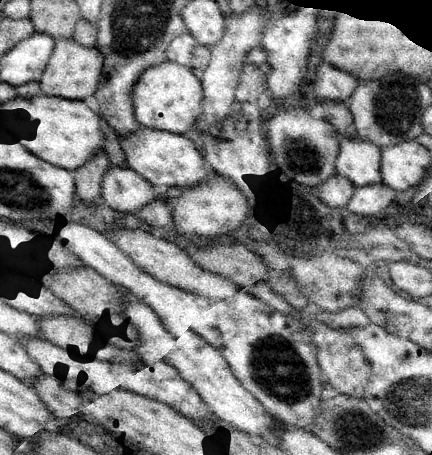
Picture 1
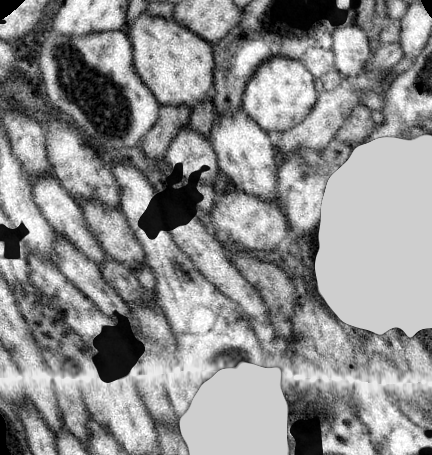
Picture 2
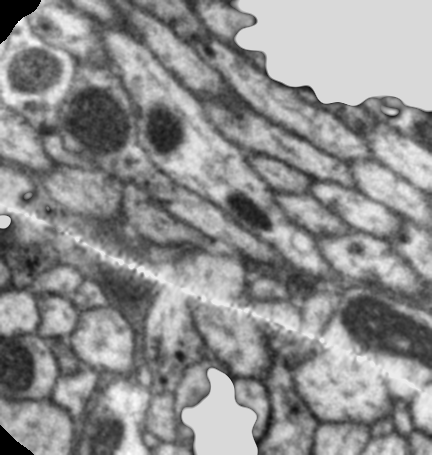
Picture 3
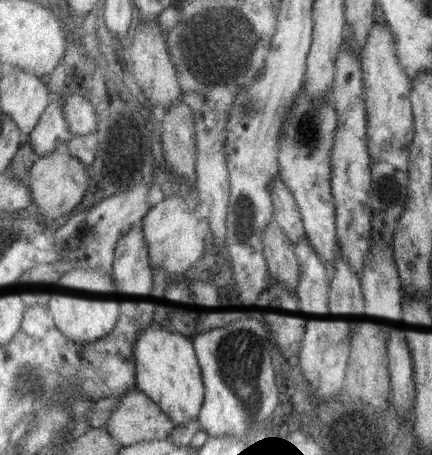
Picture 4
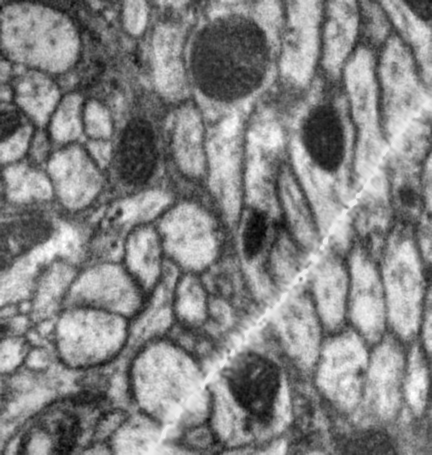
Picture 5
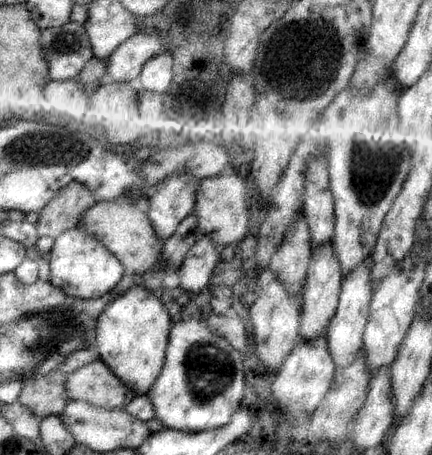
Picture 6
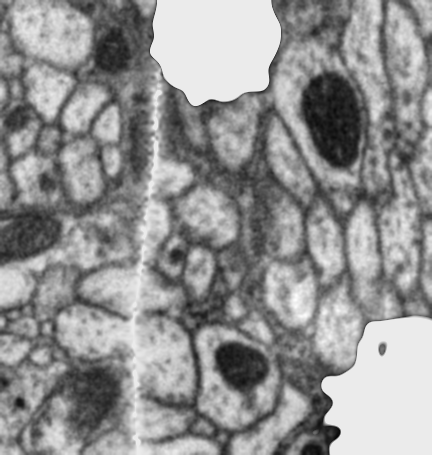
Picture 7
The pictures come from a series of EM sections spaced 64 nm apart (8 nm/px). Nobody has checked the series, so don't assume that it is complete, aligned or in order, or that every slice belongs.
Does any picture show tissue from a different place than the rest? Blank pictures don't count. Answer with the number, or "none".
none

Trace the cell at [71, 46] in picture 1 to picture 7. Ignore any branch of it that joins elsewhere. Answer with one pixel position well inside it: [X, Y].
[152, 421]

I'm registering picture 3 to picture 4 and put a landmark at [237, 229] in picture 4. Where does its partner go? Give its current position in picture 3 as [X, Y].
[250, 222]

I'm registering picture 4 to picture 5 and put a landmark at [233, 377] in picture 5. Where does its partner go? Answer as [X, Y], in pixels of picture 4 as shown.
[220, 357]

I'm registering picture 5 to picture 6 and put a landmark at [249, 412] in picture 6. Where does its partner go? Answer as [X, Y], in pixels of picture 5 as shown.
[302, 401]

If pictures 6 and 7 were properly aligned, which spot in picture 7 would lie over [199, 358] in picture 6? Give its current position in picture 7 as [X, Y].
[232, 363]

